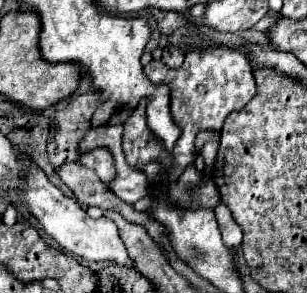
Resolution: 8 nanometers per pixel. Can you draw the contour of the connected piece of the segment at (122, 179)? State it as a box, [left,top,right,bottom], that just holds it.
[109,150,149,204]

